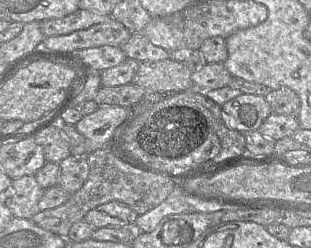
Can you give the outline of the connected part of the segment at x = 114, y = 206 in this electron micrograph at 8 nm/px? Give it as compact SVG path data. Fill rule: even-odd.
M112 201L90 210L83 220L94 228L131 227L137 217L138 214L127 205Z

